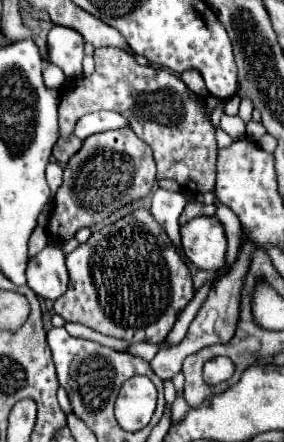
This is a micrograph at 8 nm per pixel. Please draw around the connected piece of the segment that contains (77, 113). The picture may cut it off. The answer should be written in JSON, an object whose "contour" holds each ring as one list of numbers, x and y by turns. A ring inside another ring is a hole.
{"contour":[[100,47,94,51,96,71,92,77,80,75,74,85,61,91,59,105,59,135,68,137,77,121,94,111,118,111,128,121,134,133,146,141,156,159,158,179,174,179,190,193,212,192,216,181,214,127,206,119,196,95,168,69,138,65,128,53,116,47]]}

